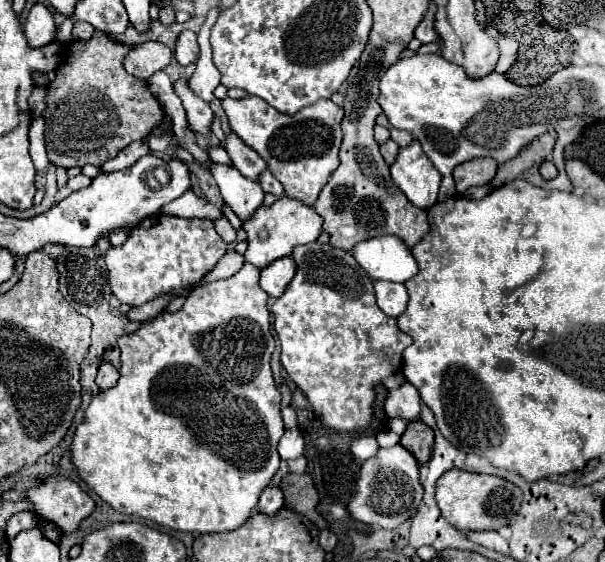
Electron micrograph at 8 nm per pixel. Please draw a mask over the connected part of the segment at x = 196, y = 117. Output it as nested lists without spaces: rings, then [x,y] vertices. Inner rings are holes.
[[[187,78],[175,80],[173,90],[179,94],[179,98],[183,102],[183,108],[187,112],[187,122],[191,124],[191,130],[199,132],[199,134],[209,134],[211,132],[209,126],[211,126],[211,120],[213,120],[213,110],[209,108],[209,104],[189,88]]]

